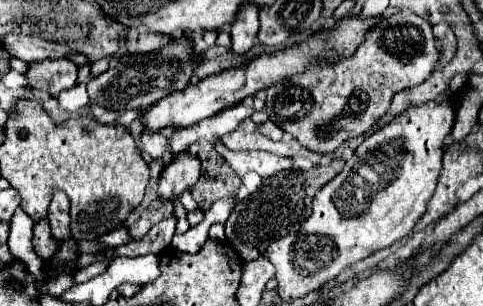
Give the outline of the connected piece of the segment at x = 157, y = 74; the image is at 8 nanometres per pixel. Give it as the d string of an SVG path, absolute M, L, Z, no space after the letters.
M182 36L180 40L172 40L164 48L150 52L150 54L134 54L124 56L120 62L110 66L104 74L92 78L86 88L92 104L98 104L108 110L132 110L132 108L148 108L152 102L158 102L160 98L174 94L176 90L184 90L186 84L190 84L190 78L200 68L200 54L192 46L188 36Z

